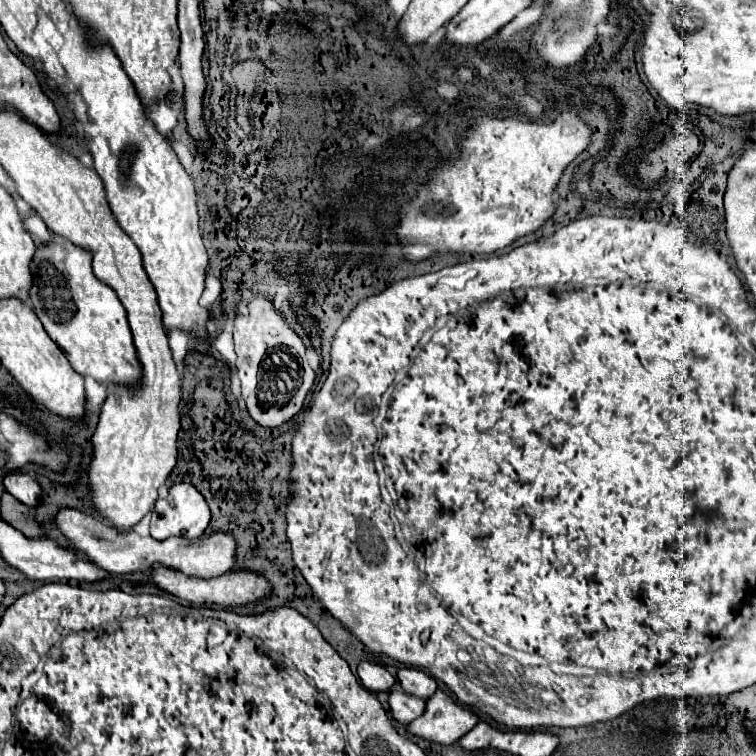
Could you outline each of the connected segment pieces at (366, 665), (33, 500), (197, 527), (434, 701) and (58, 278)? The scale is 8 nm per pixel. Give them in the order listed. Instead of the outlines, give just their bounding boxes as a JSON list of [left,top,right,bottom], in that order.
[[357,661,395,693],[3,473,41,507],[151,483,211,541],[407,691,479,745],[29,235,139,383]]

